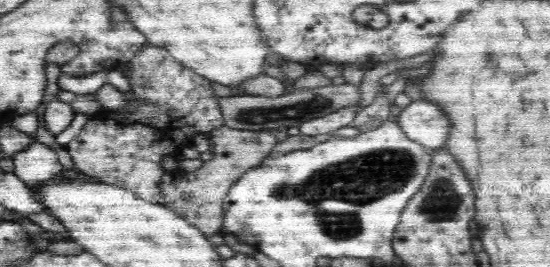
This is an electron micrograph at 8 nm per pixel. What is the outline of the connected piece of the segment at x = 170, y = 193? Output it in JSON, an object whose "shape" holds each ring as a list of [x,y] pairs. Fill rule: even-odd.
{"shape":[[[221,126],[211,130],[210,142],[214,143],[213,158],[204,162],[203,166],[194,173],[177,170],[167,172],[161,178],[161,195],[165,206],[185,218],[185,221],[197,227],[209,238],[220,233],[223,224],[223,199],[231,185],[248,170],[258,167],[264,158],[269,156],[273,146],[277,144],[277,136],[269,131],[251,132],[235,130]]]}

